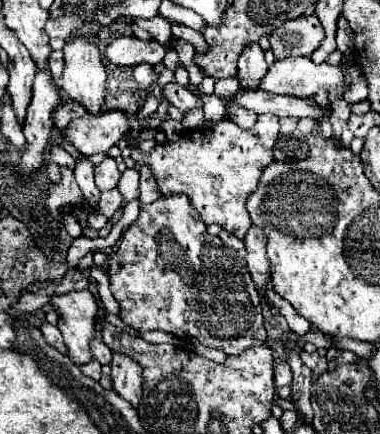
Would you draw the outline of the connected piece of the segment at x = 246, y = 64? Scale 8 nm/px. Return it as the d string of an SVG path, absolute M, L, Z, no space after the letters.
M258 44L246 48L238 60L238 82L240 90L258 90L260 80L266 76L268 64L264 62L264 52L260 50Z

